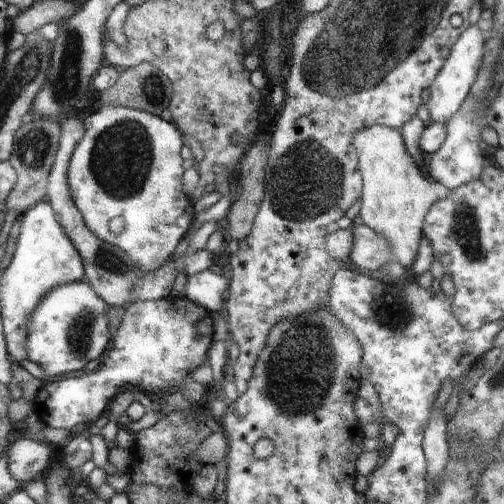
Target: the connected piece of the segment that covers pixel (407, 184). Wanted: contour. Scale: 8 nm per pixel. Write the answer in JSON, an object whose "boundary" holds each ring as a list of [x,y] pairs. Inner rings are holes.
{"boundary":[[[372,125],[357,130],[351,138],[358,155],[358,170],[363,180],[361,208],[358,222],[384,235],[391,244],[393,256],[406,267],[416,259],[418,245],[423,238],[423,222],[430,207],[451,192],[449,188],[428,180],[404,146],[401,131],[386,125]]]}

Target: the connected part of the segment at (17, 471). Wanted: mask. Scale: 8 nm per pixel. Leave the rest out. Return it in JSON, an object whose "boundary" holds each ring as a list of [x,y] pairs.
{"boundary":[[[15,435],[8,450],[10,474],[20,483],[28,482],[40,476],[54,458],[54,448],[44,441],[28,439],[26,436]]]}

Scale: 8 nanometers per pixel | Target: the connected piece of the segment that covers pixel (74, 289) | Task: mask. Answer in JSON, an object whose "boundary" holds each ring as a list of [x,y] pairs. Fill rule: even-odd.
{"boundary":[[[82,279],[57,284],[41,300],[29,324],[25,351],[29,361],[39,364],[47,376],[55,380],[56,376],[82,370],[90,360],[98,358],[106,350],[108,342],[106,301],[98,296],[86,279]]]}

